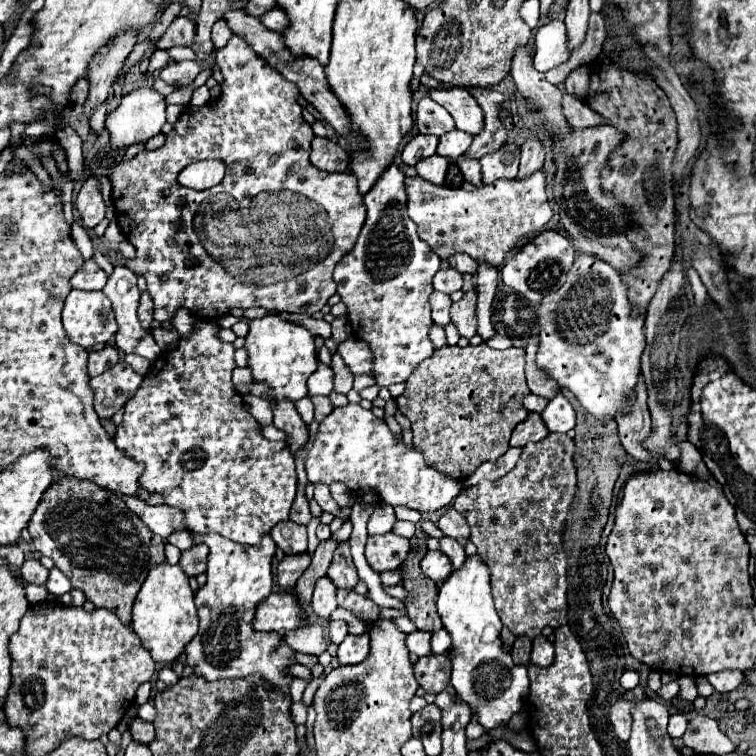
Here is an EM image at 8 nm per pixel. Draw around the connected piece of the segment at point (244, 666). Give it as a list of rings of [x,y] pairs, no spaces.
[[[193,534],[195,542],[203,542],[209,548],[207,560],[207,582],[195,594],[195,604],[199,612],[199,632],[187,644],[187,664],[193,672],[205,680],[223,678],[245,678],[251,674],[261,674],[265,682],[273,688],[289,694],[289,686],[295,680],[287,672],[295,664],[295,652],[285,644],[281,634],[263,634],[253,628],[253,616],[257,604],[263,596],[271,594],[271,556],[275,554],[275,544],[269,534],[261,536],[259,546],[233,544],[217,534]]]

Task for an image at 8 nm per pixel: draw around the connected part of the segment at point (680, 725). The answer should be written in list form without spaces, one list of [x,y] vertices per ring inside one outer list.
[[[673,714],[673,716],[669,718],[669,730],[667,730],[669,736],[681,738],[683,732],[685,732],[685,728],[687,728],[687,720],[685,720],[683,714]]]

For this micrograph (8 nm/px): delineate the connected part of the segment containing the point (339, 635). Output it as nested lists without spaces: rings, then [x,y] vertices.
[[[337,620],[337,622],[331,622],[329,624],[329,640],[335,642],[335,644],[341,644],[343,638],[349,634],[349,628],[343,620]]]

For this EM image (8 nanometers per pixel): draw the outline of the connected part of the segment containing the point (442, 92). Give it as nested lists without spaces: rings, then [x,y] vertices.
[[[459,86],[429,90],[429,96],[441,104],[455,120],[455,126],[471,136],[483,130],[483,110],[477,104],[475,96]]]

